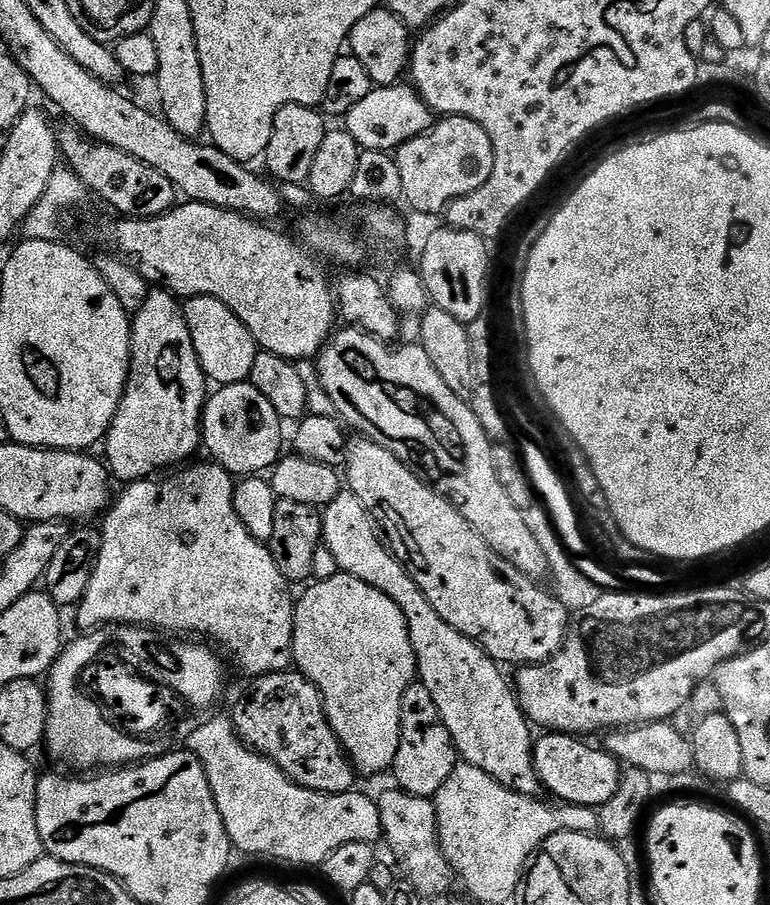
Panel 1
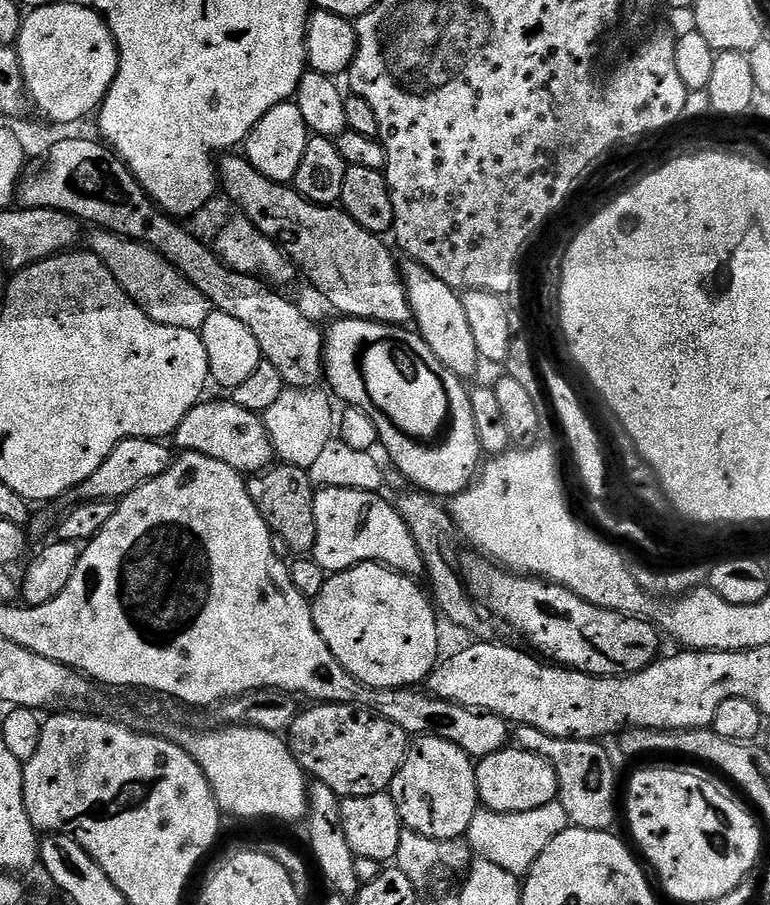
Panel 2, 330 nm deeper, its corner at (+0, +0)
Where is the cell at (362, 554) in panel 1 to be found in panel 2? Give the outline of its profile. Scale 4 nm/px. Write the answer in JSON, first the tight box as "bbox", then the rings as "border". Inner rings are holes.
{"bbox":[311,488,425,578],"border":[[[321,488],[314,498],[314,522],[316,523],[316,541],[311,555],[324,568],[325,573],[345,572],[355,564],[382,564],[385,568],[393,568],[404,576],[420,578],[425,575],[424,555],[420,553],[418,542],[414,542],[414,534],[410,526],[402,518],[399,507],[388,500],[383,500],[380,492],[366,490],[346,490],[345,488]]]}

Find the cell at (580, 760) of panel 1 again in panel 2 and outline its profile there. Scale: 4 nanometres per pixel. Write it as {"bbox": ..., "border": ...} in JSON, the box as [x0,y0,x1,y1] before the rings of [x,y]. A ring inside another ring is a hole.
{"bbox":[476,746,558,814],"border":[[[505,746],[494,754],[479,757],[476,764],[476,785],[481,805],[489,812],[518,814],[538,810],[558,796],[558,778],[554,766],[536,752]]]}

